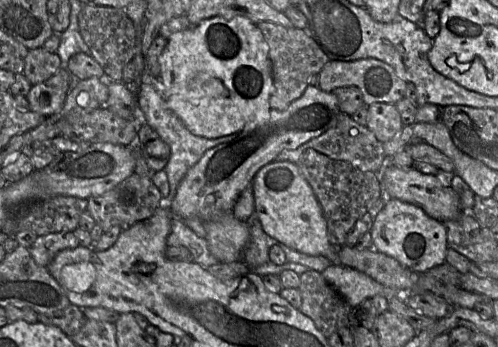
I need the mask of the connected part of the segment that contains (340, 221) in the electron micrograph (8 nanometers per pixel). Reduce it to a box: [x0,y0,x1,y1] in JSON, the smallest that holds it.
[296,148,382,248]

